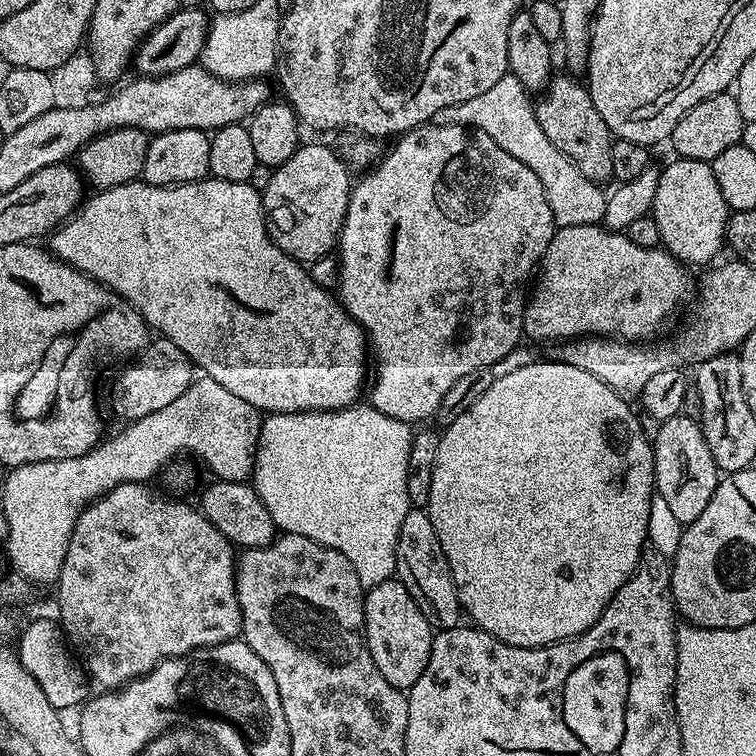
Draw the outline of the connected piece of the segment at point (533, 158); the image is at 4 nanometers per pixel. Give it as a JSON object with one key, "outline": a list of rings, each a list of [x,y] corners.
{"outline":[[[511,74],[498,78],[498,82],[490,86],[490,90],[470,98],[470,102],[438,110],[438,114],[432,116],[431,123],[442,126],[463,124],[465,128],[482,130],[490,134],[490,138],[494,138],[494,142],[498,142],[498,146],[502,146],[506,154],[514,154],[518,162],[530,166],[538,182],[542,182],[542,190],[546,190],[546,202],[550,202],[557,228],[600,224],[603,221],[608,201],[605,189],[586,178],[586,174],[582,174],[582,170],[578,170],[578,166],[574,166],[574,162],[570,162],[570,158],[562,154],[562,150],[558,150],[558,146],[554,146],[554,142],[546,138],[546,134],[542,134],[533,97],[522,86],[522,82],[518,82],[518,78]]]}

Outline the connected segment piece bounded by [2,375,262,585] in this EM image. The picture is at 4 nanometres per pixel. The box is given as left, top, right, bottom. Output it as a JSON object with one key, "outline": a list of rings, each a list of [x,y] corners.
{"outline":[[[201,375],[193,379],[192,385],[182,390],[182,394],[174,398],[174,402],[169,402],[163,410],[158,410],[155,414],[146,414],[146,418],[141,420],[131,421],[124,426],[128,428],[122,429],[113,440],[101,439],[96,447],[78,458],[30,462],[11,469],[7,473],[9,476],[4,480],[2,510],[8,523],[6,543],[8,560],[16,567],[13,569],[25,580],[33,581],[37,585],[51,585],[59,581],[72,531],[85,508],[120,484],[144,484],[156,470],[158,472],[163,469],[175,457],[172,456],[175,452],[188,451],[201,456],[208,463],[209,470],[216,475],[217,481],[245,483],[254,470],[261,419],[260,409],[250,406],[250,402],[245,402],[243,398],[238,398],[238,394],[230,394],[230,390],[214,382],[214,378]]]}

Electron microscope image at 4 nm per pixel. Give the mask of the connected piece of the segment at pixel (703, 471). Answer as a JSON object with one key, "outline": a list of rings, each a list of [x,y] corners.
{"outline":[[[681,414],[659,421],[657,428],[660,429],[657,430],[656,436],[654,432],[652,440],[656,475],[655,495],[665,500],[680,525],[687,526],[695,522],[702,510],[706,510],[706,502],[710,502],[722,476],[710,454],[710,446],[706,446],[704,432],[693,417],[691,420],[688,414]]]}

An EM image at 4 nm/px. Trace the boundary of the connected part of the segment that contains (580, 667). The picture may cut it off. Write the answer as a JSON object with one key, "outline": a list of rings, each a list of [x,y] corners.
{"outline":[[[594,648],[566,674],[566,718],[578,736],[594,750],[624,752],[632,676],[630,666],[614,648]]]}

